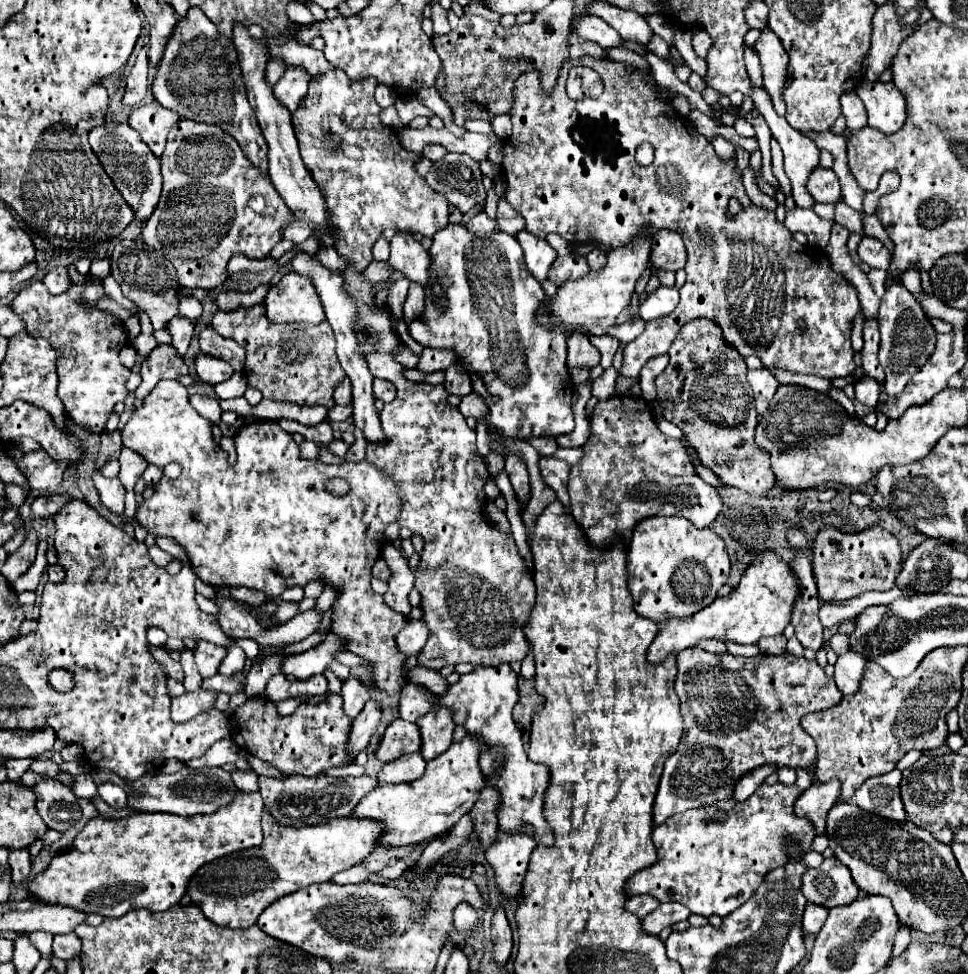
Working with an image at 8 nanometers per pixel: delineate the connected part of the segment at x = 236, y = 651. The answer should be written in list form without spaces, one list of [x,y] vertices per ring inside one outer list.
[[[228,646],[228,656],[226,656],[226,658],[222,660],[222,664],[220,664],[220,674],[232,676],[232,674],[236,674],[236,672],[242,672],[244,662],[246,662],[244,650],[242,650],[242,648]]]

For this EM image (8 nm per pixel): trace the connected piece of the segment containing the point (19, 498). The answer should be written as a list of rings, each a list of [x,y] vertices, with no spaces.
[[[14,484],[6,486],[6,500],[14,506],[13,508],[18,511],[18,516],[20,516],[20,506],[22,506],[24,500],[26,500],[26,492],[24,492],[24,488],[14,486]]]

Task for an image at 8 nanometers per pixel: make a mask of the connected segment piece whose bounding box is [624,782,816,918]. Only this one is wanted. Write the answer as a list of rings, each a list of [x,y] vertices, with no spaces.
[[[780,782],[772,786],[762,784],[744,802],[736,802],[734,798],[730,798],[724,802],[716,802],[712,806],[674,814],[660,828],[658,826],[652,828],[652,842],[658,850],[658,862],[652,864],[650,868],[636,872],[628,880],[628,886],[624,886],[624,892],[628,896],[648,894],[654,896],[658,902],[680,902],[692,914],[702,914],[706,918],[712,914],[720,918],[728,916],[730,912],[740,908],[752,896],[752,892],[756,892],[756,888],[770,870],[786,862],[786,852],[784,852],[786,840],[798,840],[802,852],[810,850],[816,832],[810,822],[794,816],[794,802],[798,796],[800,790],[796,786],[784,786]]]

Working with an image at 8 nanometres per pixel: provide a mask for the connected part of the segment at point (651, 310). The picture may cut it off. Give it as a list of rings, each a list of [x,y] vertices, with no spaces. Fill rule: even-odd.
[[[660,286],[652,294],[648,294],[648,298],[644,300],[644,304],[640,306],[640,316],[644,322],[648,322],[648,320],[660,318],[664,314],[670,314],[678,306],[678,300],[680,300],[678,288]]]

